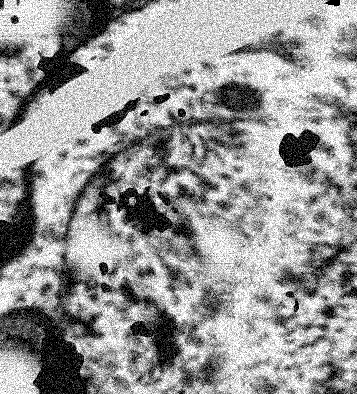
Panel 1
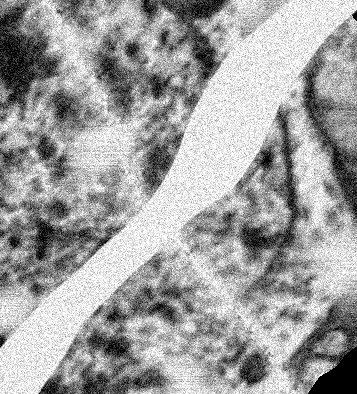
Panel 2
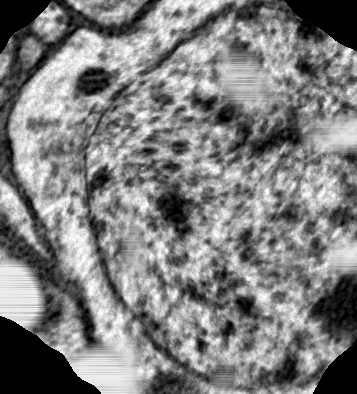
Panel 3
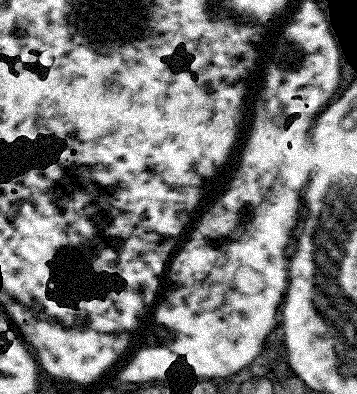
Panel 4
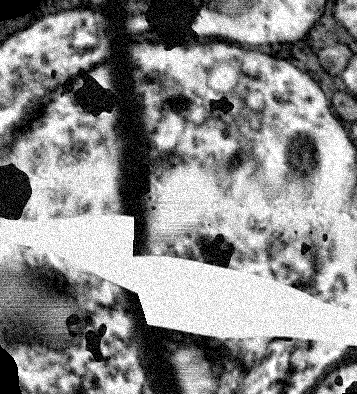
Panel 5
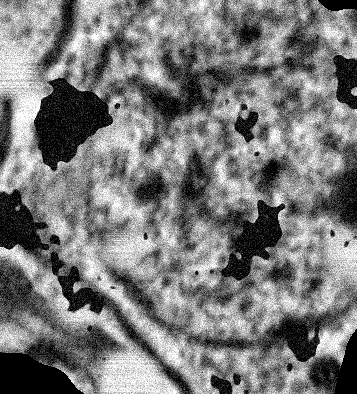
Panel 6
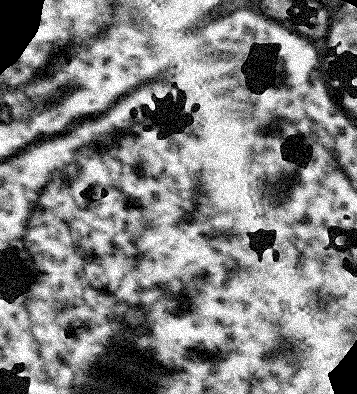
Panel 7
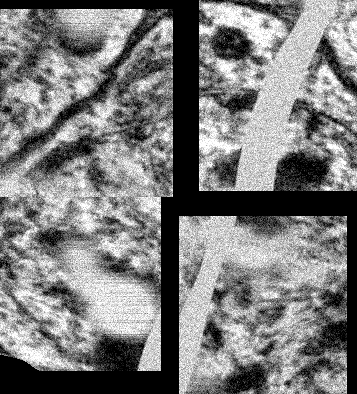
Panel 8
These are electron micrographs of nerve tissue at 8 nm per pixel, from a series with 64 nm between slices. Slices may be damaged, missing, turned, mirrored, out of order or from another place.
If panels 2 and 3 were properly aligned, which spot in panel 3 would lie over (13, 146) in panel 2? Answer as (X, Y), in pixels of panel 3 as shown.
(345, 227)

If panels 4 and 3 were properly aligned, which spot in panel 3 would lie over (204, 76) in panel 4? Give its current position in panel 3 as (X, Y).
(254, 312)

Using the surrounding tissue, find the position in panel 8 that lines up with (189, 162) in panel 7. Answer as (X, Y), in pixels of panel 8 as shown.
(142, 161)

